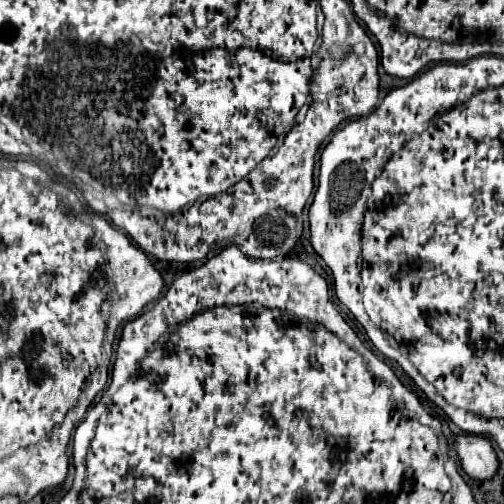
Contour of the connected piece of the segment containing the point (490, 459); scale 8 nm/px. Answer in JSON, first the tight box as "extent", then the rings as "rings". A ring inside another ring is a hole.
{"extent":[456,436,498,480],"rings":[[[458,436],[456,452],[464,472],[474,480],[490,480],[498,472],[498,456],[486,436]]]}

